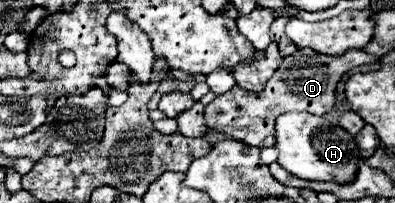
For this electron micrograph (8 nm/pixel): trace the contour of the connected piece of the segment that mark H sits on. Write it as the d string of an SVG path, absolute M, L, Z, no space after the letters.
M287 112L275 120L275 148L279 150L277 164L305 180L351 182L361 158L357 142L349 132L309 112Z

